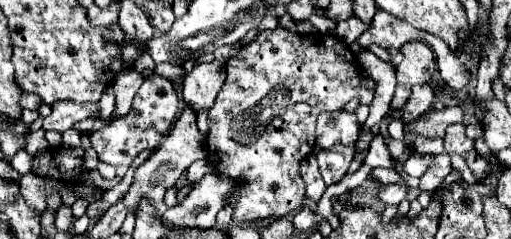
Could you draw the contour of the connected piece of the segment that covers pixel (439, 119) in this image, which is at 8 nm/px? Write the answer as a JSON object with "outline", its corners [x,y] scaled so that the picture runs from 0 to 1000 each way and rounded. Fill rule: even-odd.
{"outline":[[[894,439],[890,448],[867,448],[863,464],[840,456],[824,498],[793,523],[793,540],[804,556],[820,556],[828,573],[851,582],[851,573],[867,573],[871,540],[883,515],[898,515],[902,498],[906,498],[906,464]]]}

